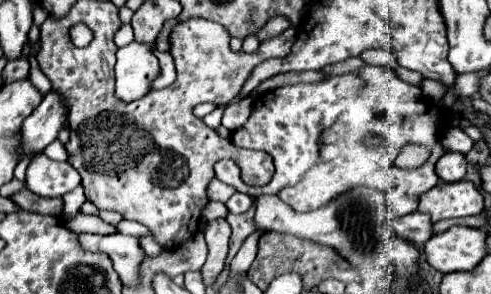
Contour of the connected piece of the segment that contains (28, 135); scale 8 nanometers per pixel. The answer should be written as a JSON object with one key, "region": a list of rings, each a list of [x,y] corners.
{"region":[[[51,90],[23,122],[23,154],[41,152],[63,128],[67,128],[67,104],[57,90]]]}

